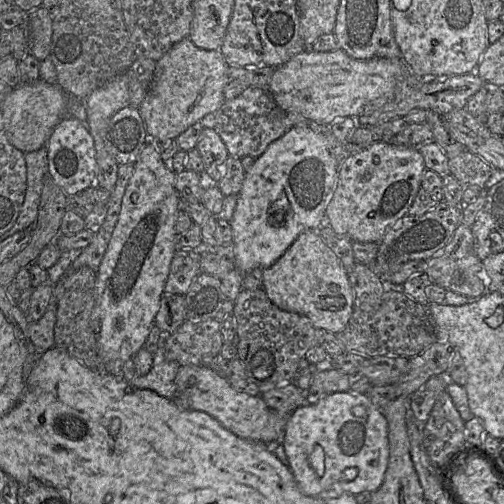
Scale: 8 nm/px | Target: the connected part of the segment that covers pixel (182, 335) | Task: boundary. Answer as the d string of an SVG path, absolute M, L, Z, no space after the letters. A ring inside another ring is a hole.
M184 321L174 333L166 335L165 356L180 367L200 366L205 356L219 355L223 344L220 321Z

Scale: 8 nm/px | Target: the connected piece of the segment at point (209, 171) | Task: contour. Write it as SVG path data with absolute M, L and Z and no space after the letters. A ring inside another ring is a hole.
M204 127L200 133L196 149L201 155L206 175L213 182L219 182L224 175L225 162L229 153L216 130Z

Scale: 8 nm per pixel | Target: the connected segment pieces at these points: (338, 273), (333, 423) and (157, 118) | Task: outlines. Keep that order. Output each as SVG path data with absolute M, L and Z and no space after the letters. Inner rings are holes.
M315 231L300 233L272 266L263 269L262 278L262 288L277 308L307 318L317 329L336 334L346 327L353 314L354 298L348 273Z
M357 391L335 392L322 397L316 404L302 405L294 410L288 417L283 435L281 437L281 444L284 446L285 455L289 461L289 469L301 490L307 496L320 497L338 497L342 494L357 495L362 492L374 492L383 483L385 472L389 461L389 440L388 440L388 423L385 416L378 410L372 400L366 394ZM348 467L354 467L358 470L357 476L351 480L346 481L342 479L343 471Z
M189 37L175 43L156 62L150 86L139 105L148 137L156 141L176 139L191 125L215 113L225 102L223 90L229 82L228 68L220 49L199 48Z

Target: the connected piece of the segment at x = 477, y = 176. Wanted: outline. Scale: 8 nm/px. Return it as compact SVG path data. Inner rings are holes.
M464 150L449 159L450 174L463 186L478 186L485 188L487 180L494 168L481 157L469 150Z

